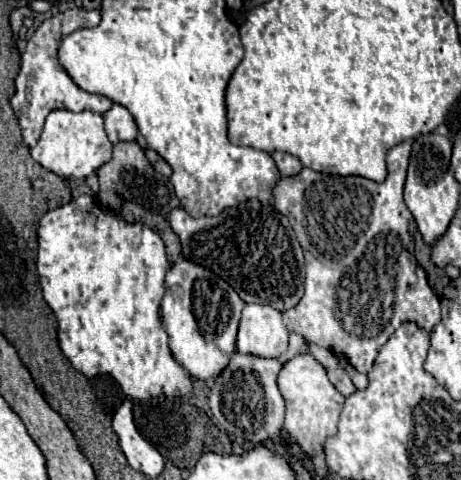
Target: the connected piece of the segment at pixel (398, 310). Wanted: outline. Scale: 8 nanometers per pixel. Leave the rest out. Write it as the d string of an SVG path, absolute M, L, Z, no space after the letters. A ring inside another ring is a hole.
M404 141L388 151L388 177L384 183L374 183L362 177L332 177L304 167L294 177L278 177L272 187L272 205L290 219L306 261L316 261L316 273L306 273L304 297L294 309L282 313L284 325L290 333L302 335L308 343L316 343L346 357L360 373L372 369L380 347L404 321L414 321L426 331L432 331L440 321L440 301L414 257L414 241L408 231L412 213L402 197L410 149L412 143Z

